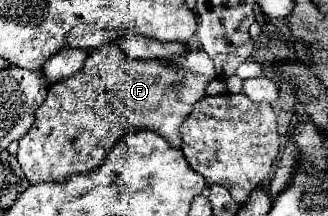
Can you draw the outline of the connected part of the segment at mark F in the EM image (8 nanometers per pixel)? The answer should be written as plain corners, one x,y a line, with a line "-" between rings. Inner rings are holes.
107,43
93,49
85,59
85,65
75,75
59,83
53,83
49,87
45,101
35,111
35,123
31,125
27,135
19,139
17,161
25,173
25,179
33,185
47,183
47,181
61,183
69,175
93,171
101,167
101,163
105,163
105,157
123,135
141,129
159,133
171,147
179,149
181,147
179,125
187,119
193,105
201,97
205,97
205,89
213,79
215,79
215,67
203,49
187,49
183,55
175,57
173,61
129,59
115,43

